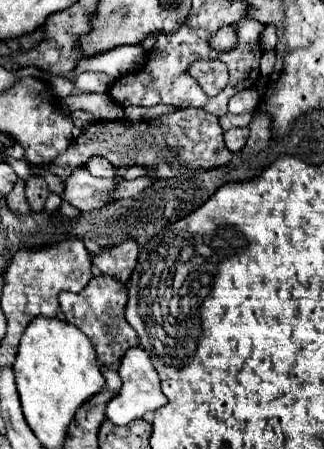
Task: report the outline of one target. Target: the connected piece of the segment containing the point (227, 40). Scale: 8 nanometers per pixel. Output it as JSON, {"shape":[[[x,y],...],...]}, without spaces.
{"shape":[[[226,25],[220,29],[220,33],[216,33],[216,37],[212,39],[212,45],[214,49],[220,49],[220,51],[228,51],[236,45],[236,33],[234,33],[234,25]]]}

